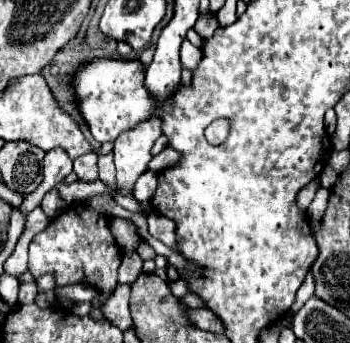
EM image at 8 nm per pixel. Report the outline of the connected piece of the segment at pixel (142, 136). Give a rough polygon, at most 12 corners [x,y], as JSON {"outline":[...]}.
{"outline":[[161,117],[123,131],[113,145],[117,189],[133,191],[153,159]]}

